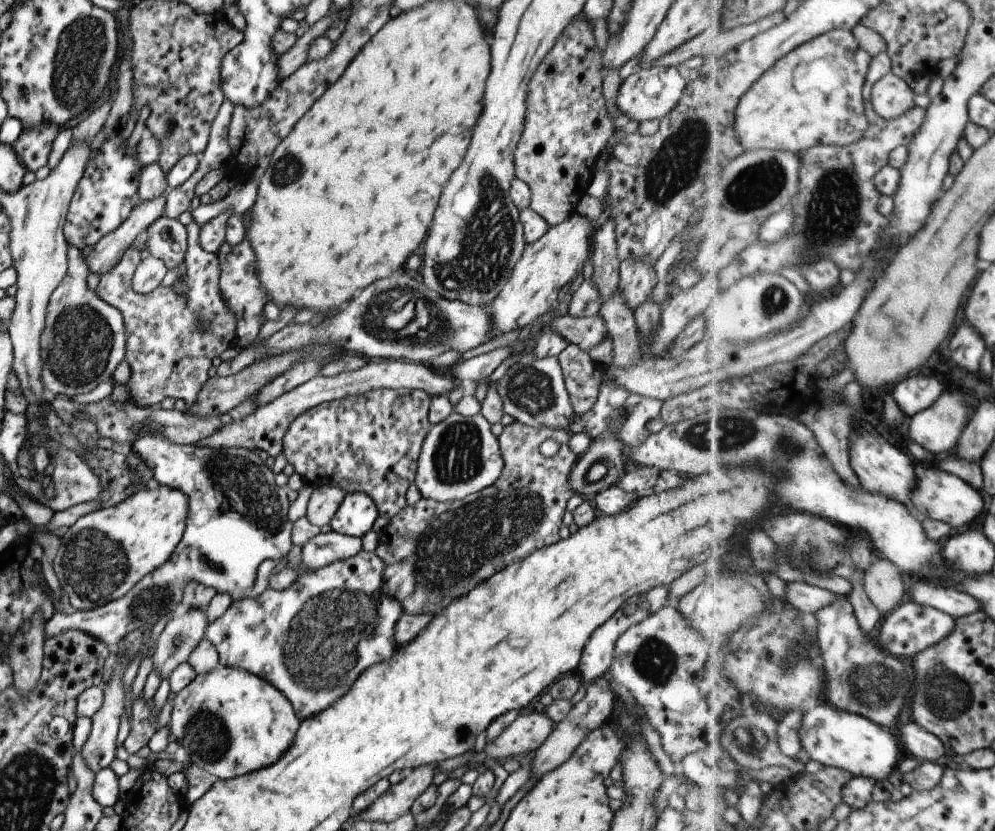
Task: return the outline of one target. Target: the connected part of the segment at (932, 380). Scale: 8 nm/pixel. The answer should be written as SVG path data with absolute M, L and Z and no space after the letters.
M936 375L912 376L894 390L894 396L902 410L911 418L932 408L945 394L946 388Z

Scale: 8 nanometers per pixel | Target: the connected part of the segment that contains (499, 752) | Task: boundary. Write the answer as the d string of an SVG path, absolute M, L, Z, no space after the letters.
M532 712L532 714L519 714L517 718L507 726L494 742L486 742L483 753L487 758L502 762L510 757L520 758L540 748L544 741L552 734L554 721L544 713Z

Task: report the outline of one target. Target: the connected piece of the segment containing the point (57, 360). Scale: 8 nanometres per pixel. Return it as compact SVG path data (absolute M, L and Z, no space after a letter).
M69 245L67 255L67 273L50 296L40 346L44 388L50 396L64 394L72 397L90 392L98 384L112 379L114 370L125 359L128 338L121 312L88 288L89 268L82 251Z

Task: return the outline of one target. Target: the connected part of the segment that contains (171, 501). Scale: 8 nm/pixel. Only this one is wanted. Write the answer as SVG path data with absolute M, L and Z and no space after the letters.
M150 484L118 504L81 516L62 530L53 568L76 611L88 611L122 598L138 580L172 556L190 512L188 496L176 488Z

